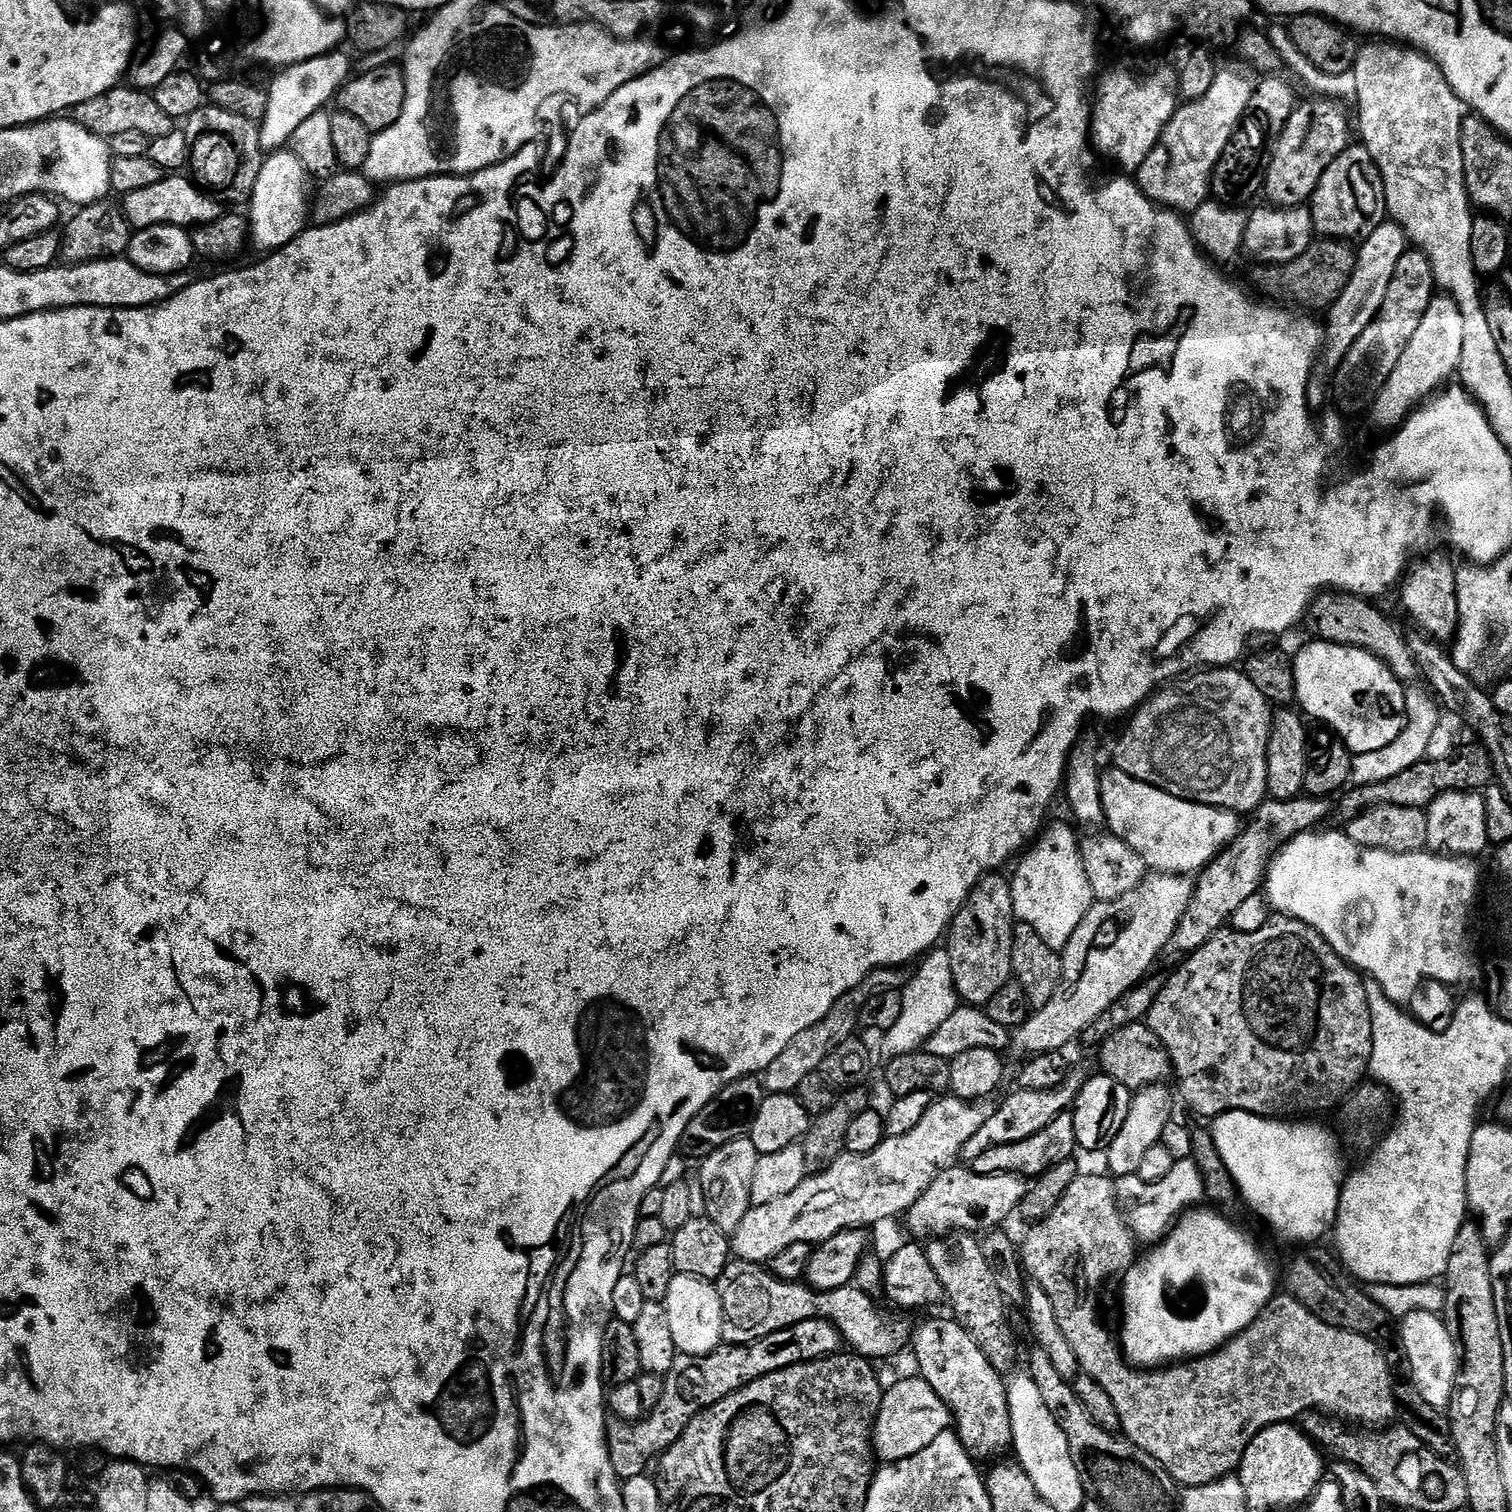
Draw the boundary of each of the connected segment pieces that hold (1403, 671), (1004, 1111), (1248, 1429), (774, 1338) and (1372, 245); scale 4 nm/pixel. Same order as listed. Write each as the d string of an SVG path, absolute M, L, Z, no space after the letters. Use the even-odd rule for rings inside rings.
M1325 590L1312 601L1311 608L1308 609L1306 624L1312 627L1312 636L1330 642L1331 644L1341 644L1351 648L1361 648L1376 656L1384 665L1396 675L1401 682L1416 682L1421 679L1420 668L1416 664L1414 654L1408 645L1408 636L1400 633L1400 628L1384 612L1379 612L1375 608L1373 601L1361 596L1350 596L1347 592L1337 592L1335 590Z
M1073 1067L1069 1071L1068 1079L1063 1080L1061 1084L1050 1090L1020 1088L1015 1090L1016 1092L1010 1093L1004 1101L999 1101L996 1104L996 1112L990 1114L990 1122L986 1122L986 1126L981 1126L967 1140L966 1146L962 1146L960 1156L963 1159L966 1158L965 1161L971 1162L977 1160L981 1154L986 1154L986 1150L994 1150L994 1146L1006 1146L1010 1142L1022 1142L1022 1138L1030 1138L1034 1134L1038 1134L1038 1130L1046 1130L1046 1126L1050 1126L1050 1122L1054 1122L1054 1118L1058 1118L1058 1114L1069 1111L1075 1104L1089 1075L1089 1069Z
M1087 1174L1077 1176L1074 1182L1070 1182L1070 1190L1066 1190L1066 1194L1062 1194L1062 1202L1058 1202L1058 1206L1054 1206L1054 1210L1050 1210L1048 1217L1042 1221L1033 1223L1031 1227L1029 1227L1032 1229L1029 1230L1028 1237L1025 1238L1024 1244L1022 1240L1022 1268L1034 1283L1042 1286L1042 1290L1046 1290L1046 1294L1050 1294L1050 1302L1054 1302L1054 1306L1056 1307L1054 1315L1058 1318L1058 1326L1061 1327L1062 1334L1065 1335L1066 1340L1070 1342L1070 1347L1074 1349L1074 1358L1078 1358L1080 1372L1083 1373L1083 1375L1094 1378L1094 1382L1098 1382L1098 1386L1102 1386L1102 1390L1106 1390L1106 1394L1110 1394L1110 1399L1113 1400L1114 1407L1118 1409L1118 1418L1120 1419L1120 1427L1123 1435L1136 1443L1142 1450L1146 1450L1146 1454L1153 1456L1153 1458L1172 1475L1177 1485L1193 1488L1194 1486L1202 1486L1215 1480L1221 1480L1224 1476L1233 1475L1233 1473L1239 1469L1246 1446L1250 1446L1252 1439L1254 1439L1263 1428L1269 1428L1271 1424L1295 1421L1303 1412L1319 1410L1345 1422L1355 1422L1360 1426L1388 1426L1397 1419L1396 1390L1394 1387L1394 1379L1392 1380L1393 1369L1390 1367L1387 1355L1382 1351L1381 1345L1376 1344L1362 1334L1354 1334L1350 1330L1342 1330L1341 1328L1335 1328L1326 1322L1322 1322L1322 1318L1318 1318L1310 1310L1306 1310L1306 1306L1302 1306L1302 1302L1298 1302L1294 1297L1287 1294L1273 1295L1272 1299L1268 1302L1268 1307L1260 1313L1258 1321L1260 1340L1258 1337L1252 1336L1253 1334L1241 1334L1229 1340L1224 1347L1217 1348L1216 1351L1209 1352L1206 1356L1192 1358L1187 1362L1176 1362L1171 1366L1161 1366L1151 1370L1137 1368L1129 1364L1128 1361L1124 1359L1123 1353L1118 1349L1118 1344L1114 1339L1113 1333L1111 1336L1111 1334L1104 1329L1103 1322L1100 1321L1100 1291L1103 1290L1104 1283L1106 1283L1111 1276L1117 1275L1116 1277L1119 1277L1121 1273L1136 1263L1138 1259L1138 1251L1136 1252L1138 1240L1132 1231L1129 1230L1124 1221L1123 1214L1120 1211L1120 1207L1116 1203L1115 1183L1113 1183L1107 1175L1104 1176L1087 1176Z
M810 1318L806 1322L794 1322L794 1326L786 1326L786 1330L774 1330L774 1334L766 1334L766 1338L758 1338L749 1344L724 1344L705 1356L677 1355L674 1366L670 1366L663 1376L662 1399L658 1406L635 1422L620 1420L614 1415L604 1421L610 1466L614 1466L617 1480L623 1482L645 1475L647 1468L644 1467L674 1446L699 1412L722 1402L722 1398L766 1374L786 1370L795 1364L824 1360L837 1355L844 1347L844 1338L831 1320Z
M1385 222L1374 230L1359 245L1356 254L1356 266L1346 290L1327 309L1326 316L1326 360L1332 366L1339 365L1344 356L1354 346L1354 342L1370 326L1370 322L1378 314L1382 302L1386 298L1386 289L1390 286L1390 278L1394 278L1394 270L1398 266L1398 258L1409 251L1410 241L1403 228L1395 222Z

